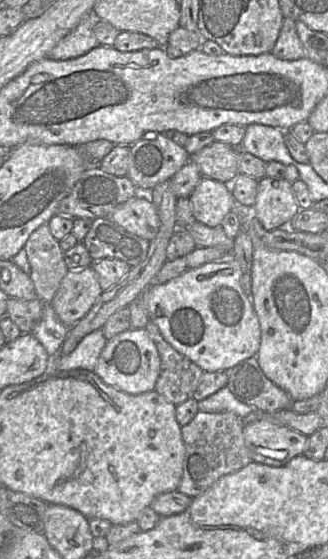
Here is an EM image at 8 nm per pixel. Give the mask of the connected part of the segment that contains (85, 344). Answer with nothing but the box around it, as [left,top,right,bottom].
[51,329,107,371]

